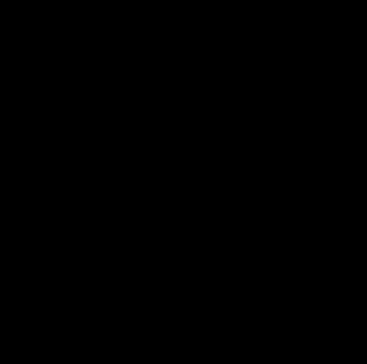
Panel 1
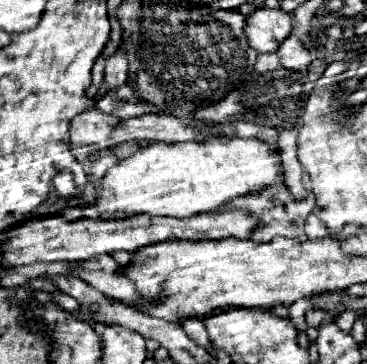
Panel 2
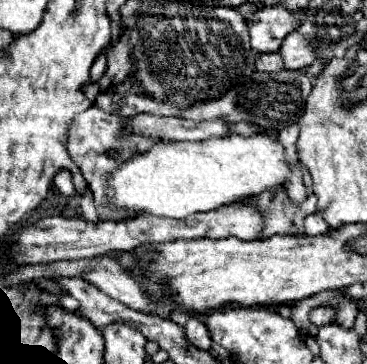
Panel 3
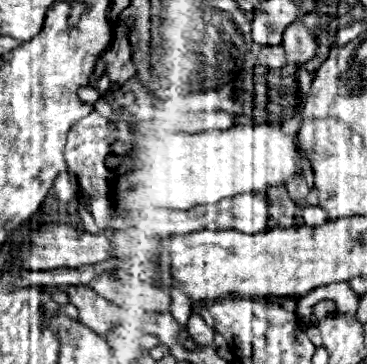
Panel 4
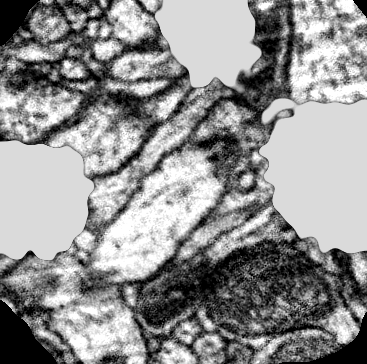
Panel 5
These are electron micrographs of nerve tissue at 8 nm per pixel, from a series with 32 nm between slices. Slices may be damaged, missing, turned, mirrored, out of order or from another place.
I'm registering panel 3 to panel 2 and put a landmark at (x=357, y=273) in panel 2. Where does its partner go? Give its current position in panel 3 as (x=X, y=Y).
(x=357, y=273)

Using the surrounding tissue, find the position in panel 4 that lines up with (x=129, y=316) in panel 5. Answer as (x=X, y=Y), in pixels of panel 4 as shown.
(x=311, y=104)

